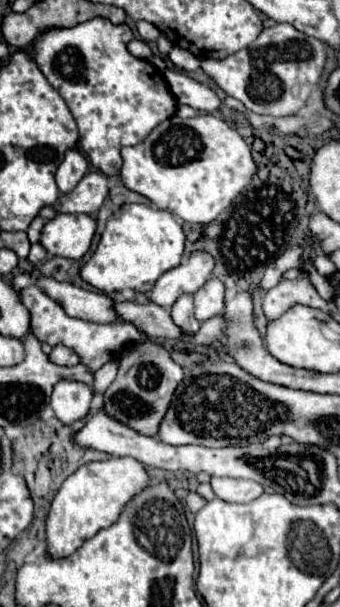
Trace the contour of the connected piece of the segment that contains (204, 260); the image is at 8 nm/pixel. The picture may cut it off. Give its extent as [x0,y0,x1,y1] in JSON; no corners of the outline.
[149,251,215,309]

